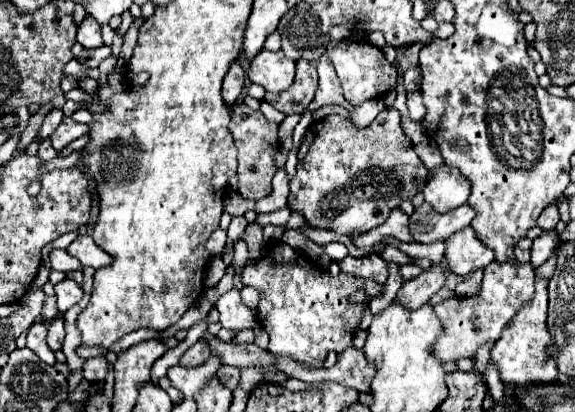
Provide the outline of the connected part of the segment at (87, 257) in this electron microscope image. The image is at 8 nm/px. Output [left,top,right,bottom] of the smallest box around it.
[67,236,111,268]

